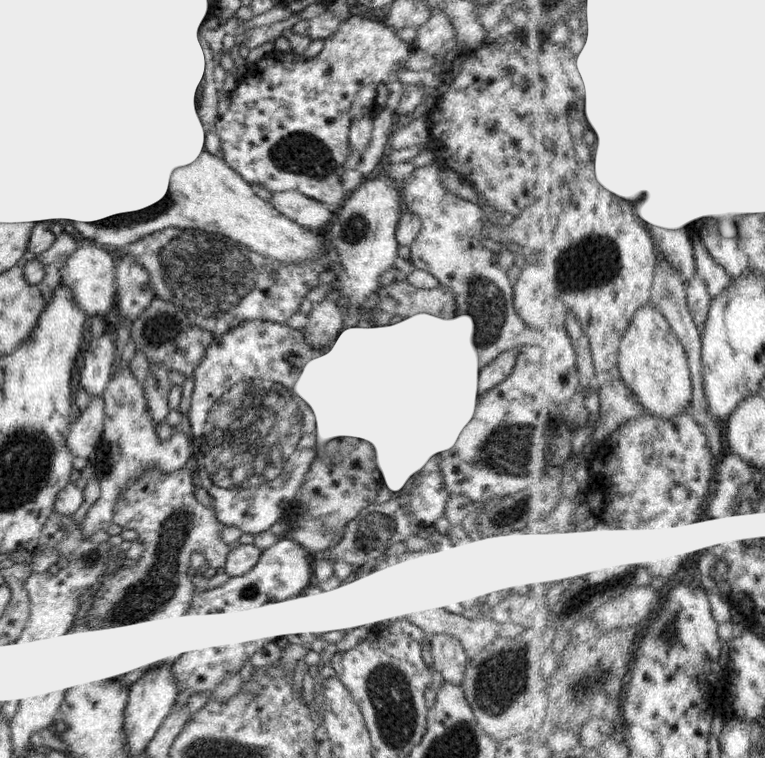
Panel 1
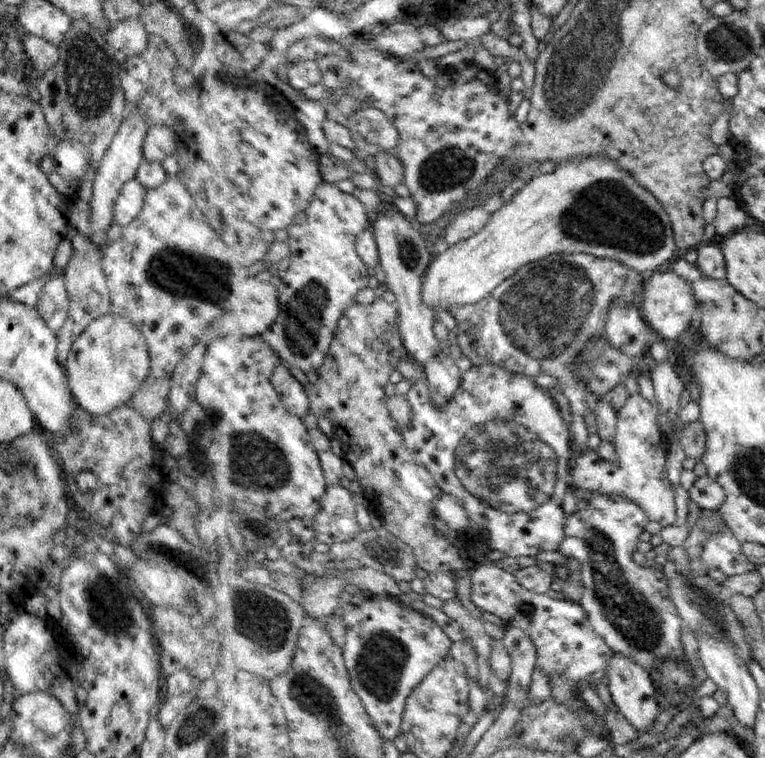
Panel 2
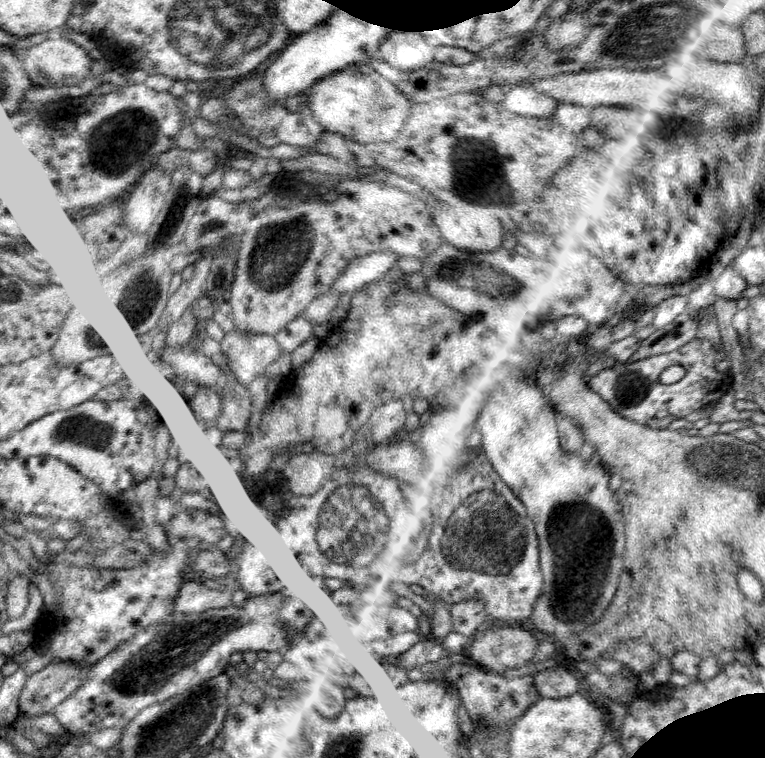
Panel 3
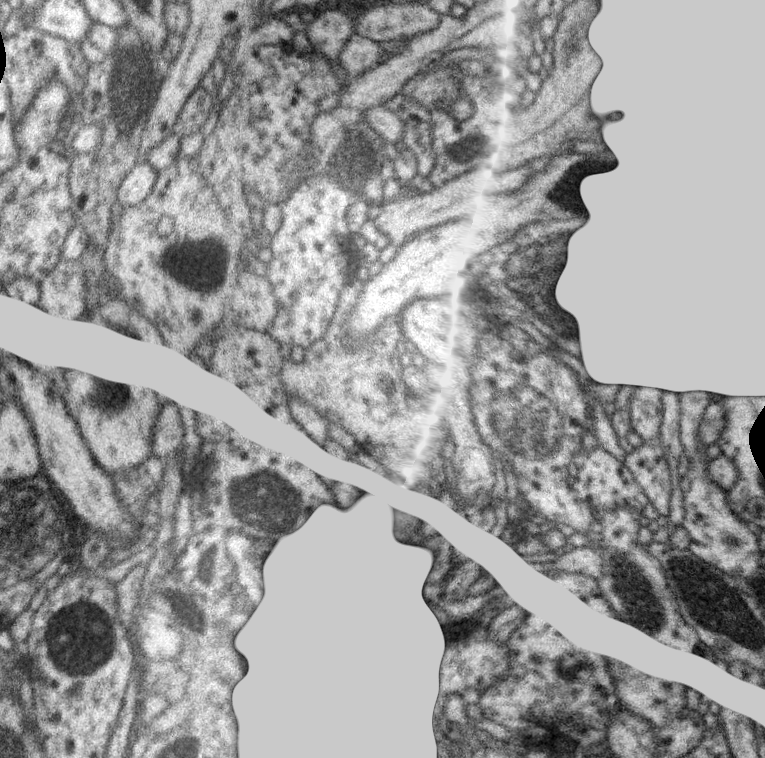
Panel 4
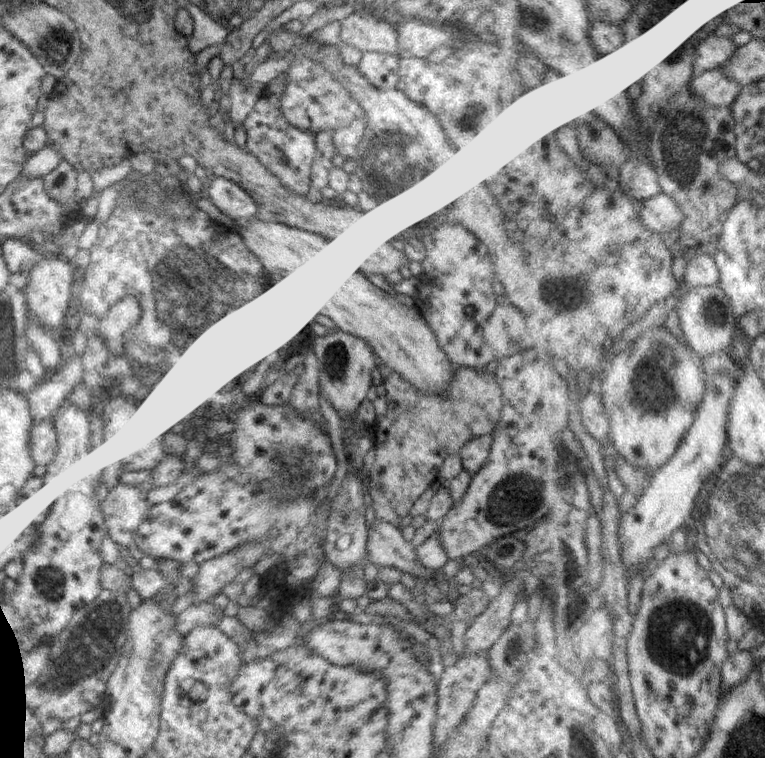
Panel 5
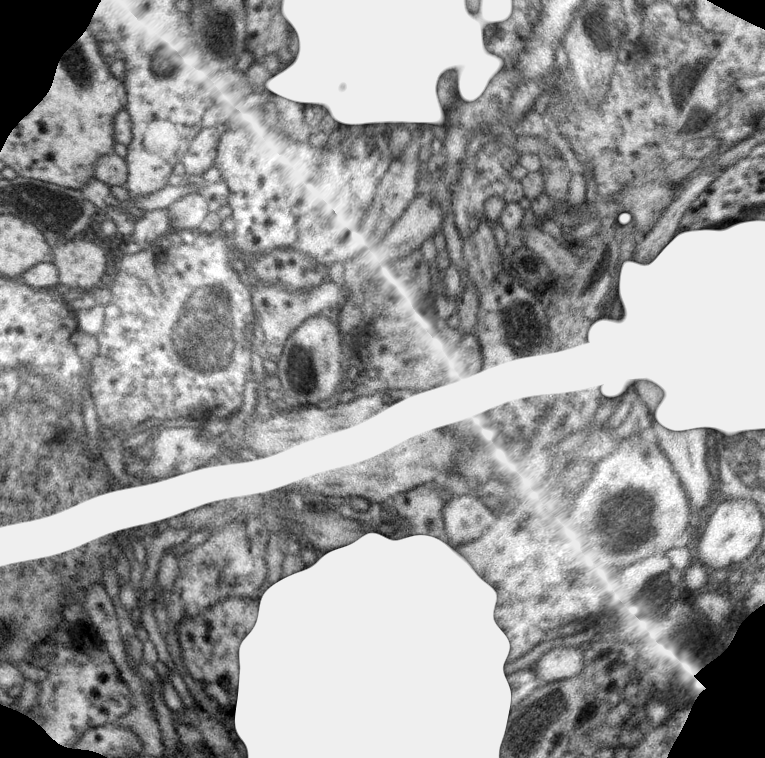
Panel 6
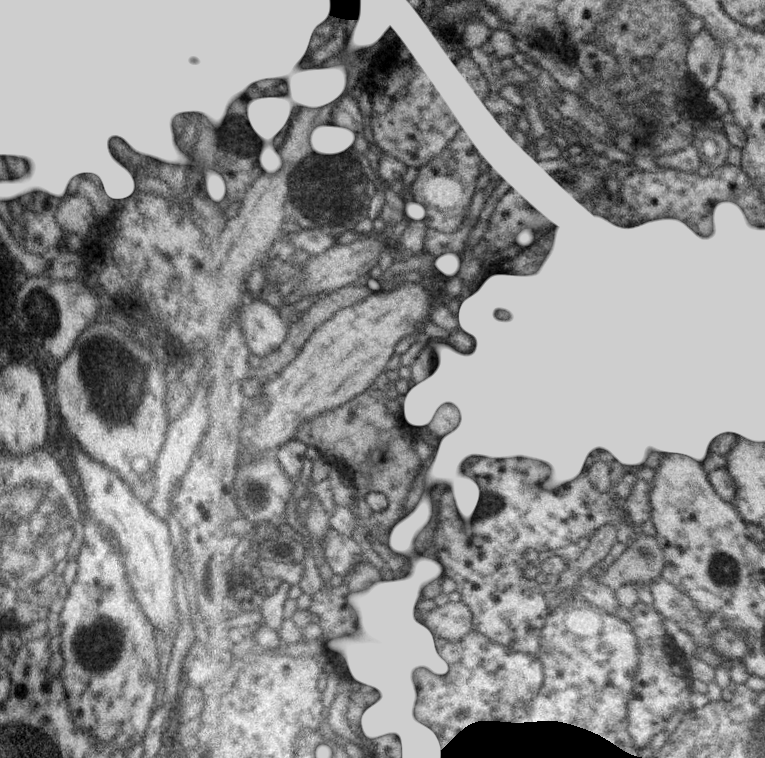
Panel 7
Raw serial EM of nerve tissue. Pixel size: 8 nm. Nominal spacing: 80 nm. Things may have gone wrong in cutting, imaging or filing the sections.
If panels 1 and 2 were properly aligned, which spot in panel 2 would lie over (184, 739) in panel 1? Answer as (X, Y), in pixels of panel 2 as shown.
(595, 713)

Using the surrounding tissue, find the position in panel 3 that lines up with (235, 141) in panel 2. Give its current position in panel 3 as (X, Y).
(653, 193)

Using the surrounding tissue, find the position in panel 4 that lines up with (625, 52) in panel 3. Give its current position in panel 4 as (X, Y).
(140, 97)

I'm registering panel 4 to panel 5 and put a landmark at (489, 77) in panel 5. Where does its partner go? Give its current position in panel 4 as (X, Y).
(259, 72)

